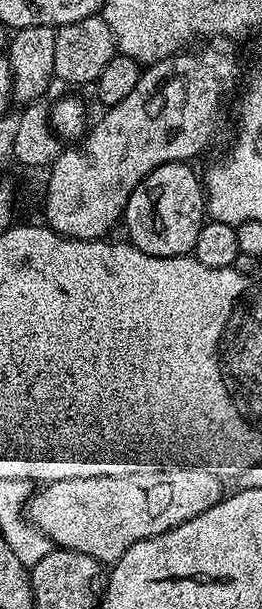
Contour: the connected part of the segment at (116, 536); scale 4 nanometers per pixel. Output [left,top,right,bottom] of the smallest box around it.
[27,464,223,563]

